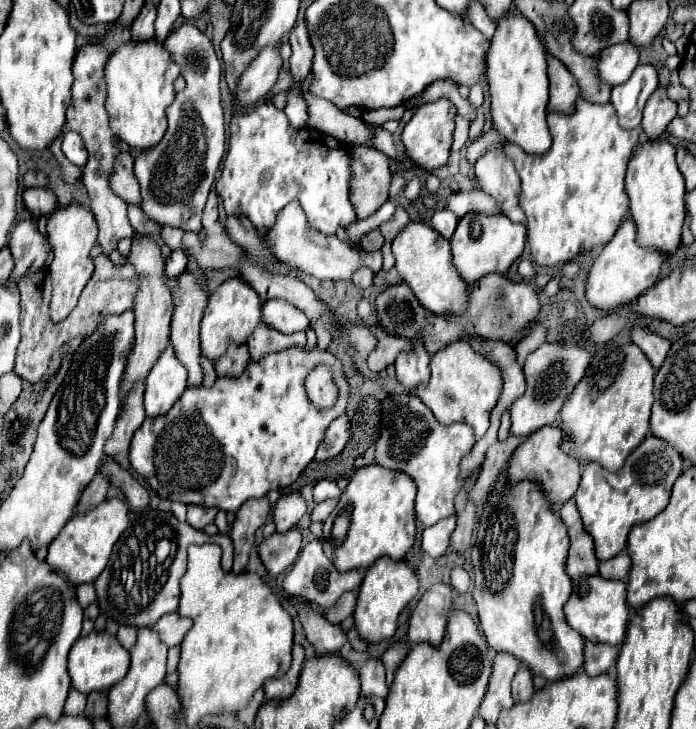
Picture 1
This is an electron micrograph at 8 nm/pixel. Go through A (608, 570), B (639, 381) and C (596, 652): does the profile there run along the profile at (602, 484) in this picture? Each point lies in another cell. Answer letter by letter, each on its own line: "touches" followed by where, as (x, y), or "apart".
A: touches (612, 556)
B: touches (625, 459)
C: apart

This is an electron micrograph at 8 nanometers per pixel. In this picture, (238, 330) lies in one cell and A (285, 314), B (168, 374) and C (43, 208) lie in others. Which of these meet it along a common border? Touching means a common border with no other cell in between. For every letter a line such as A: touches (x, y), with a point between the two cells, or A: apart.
A: touches (261, 311)
B: apart
C: apart

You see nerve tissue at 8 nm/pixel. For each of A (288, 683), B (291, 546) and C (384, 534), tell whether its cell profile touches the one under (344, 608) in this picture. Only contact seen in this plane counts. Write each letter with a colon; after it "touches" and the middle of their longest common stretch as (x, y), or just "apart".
A: apart
B: apart
C: apart

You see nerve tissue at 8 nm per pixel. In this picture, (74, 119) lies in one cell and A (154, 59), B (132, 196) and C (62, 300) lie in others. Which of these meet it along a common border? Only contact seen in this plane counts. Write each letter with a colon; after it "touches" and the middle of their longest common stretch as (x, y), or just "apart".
A: touches (105, 100)
B: touches (109, 183)
C: touches (95, 222)

